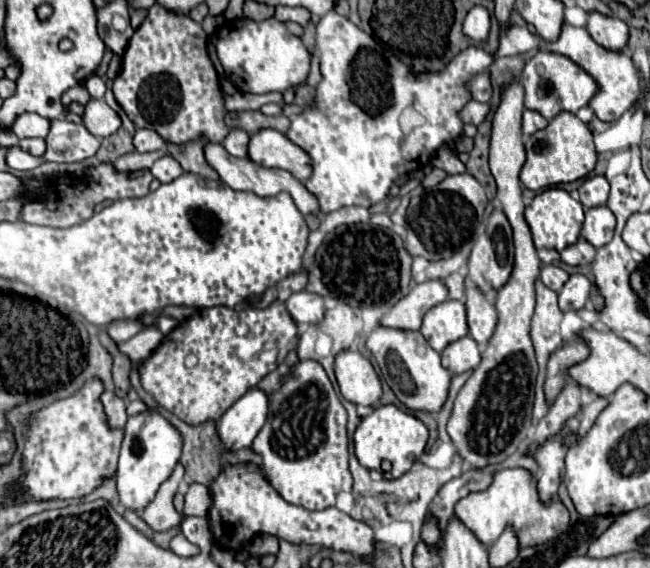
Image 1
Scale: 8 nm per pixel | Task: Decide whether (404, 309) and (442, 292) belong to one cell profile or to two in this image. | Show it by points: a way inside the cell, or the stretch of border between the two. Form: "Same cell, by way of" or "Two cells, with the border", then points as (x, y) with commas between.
Same cell, by way of (426, 300)

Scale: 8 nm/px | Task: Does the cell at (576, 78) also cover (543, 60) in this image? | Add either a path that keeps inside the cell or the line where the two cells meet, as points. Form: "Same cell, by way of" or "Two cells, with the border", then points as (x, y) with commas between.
Same cell, by way of (558, 70)

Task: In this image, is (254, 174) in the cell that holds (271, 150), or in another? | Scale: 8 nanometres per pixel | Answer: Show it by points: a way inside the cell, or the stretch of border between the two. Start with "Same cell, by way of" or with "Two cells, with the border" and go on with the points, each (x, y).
Two cells, with the border (247, 158), (254, 161), (254, 163), (262, 164), (262, 167), (288, 171), (288, 173), (291, 173), (298, 181), (304, 184)

